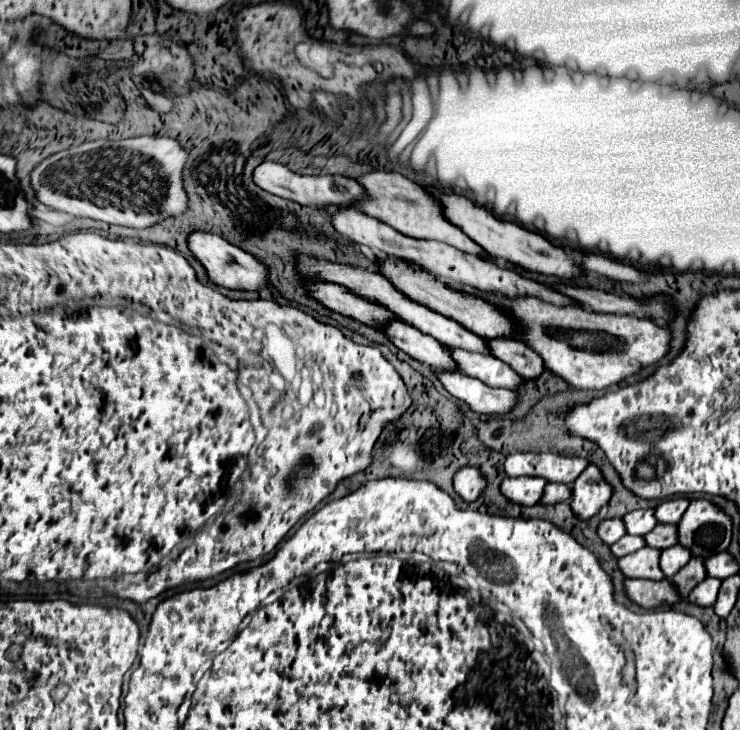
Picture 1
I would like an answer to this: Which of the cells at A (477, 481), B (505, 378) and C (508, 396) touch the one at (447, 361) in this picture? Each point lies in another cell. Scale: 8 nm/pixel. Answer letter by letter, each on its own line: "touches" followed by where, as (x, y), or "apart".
A: apart
B: touches (453, 359)
C: touches (445, 371)

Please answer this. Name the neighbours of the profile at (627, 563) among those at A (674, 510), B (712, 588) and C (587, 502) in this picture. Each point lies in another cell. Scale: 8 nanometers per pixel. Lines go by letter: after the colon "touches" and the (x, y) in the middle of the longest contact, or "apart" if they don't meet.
A: apart
B: apart
C: apart

